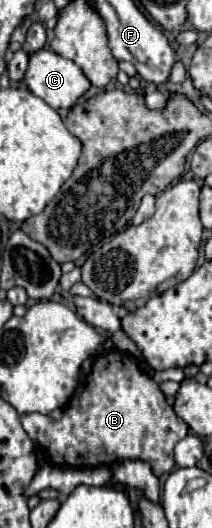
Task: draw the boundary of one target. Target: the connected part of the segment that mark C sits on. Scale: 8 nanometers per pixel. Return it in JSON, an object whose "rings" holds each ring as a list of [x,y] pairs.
{"rings":[[[39,49],[29,57],[29,69],[23,81],[27,83],[33,95],[41,97],[53,109],[71,109],[91,85],[87,77],[83,75],[83,71],[73,61],[57,55],[55,51],[47,51],[47,49]]]}

